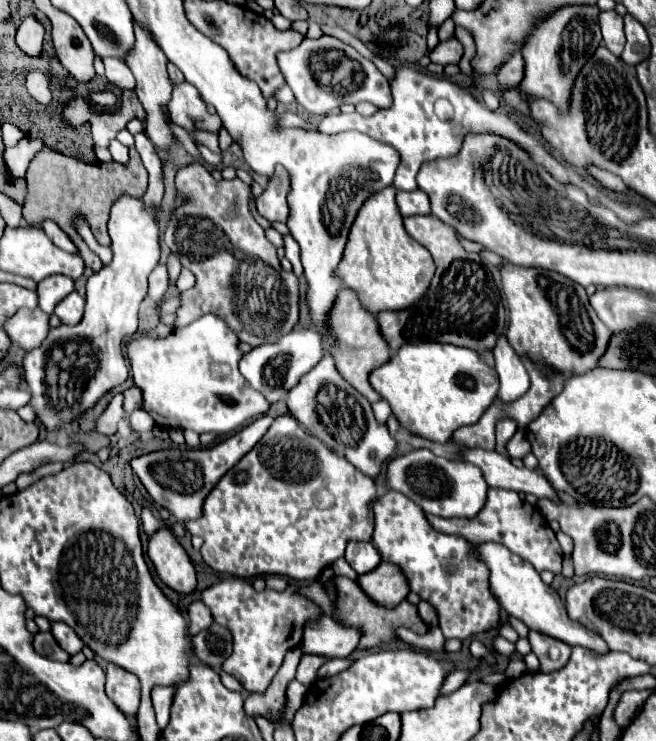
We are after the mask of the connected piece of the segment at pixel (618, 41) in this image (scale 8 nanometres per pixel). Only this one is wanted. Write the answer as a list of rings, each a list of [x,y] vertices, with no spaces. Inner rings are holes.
[[[602,11],[600,13],[600,27],[602,27],[602,37],[604,37],[606,47],[616,57],[620,57],[620,53],[624,51],[624,43],[626,43],[622,17],[616,11]]]

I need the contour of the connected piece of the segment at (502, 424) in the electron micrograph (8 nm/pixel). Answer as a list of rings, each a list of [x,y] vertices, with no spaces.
[[[498,419],[496,421],[496,451],[500,451],[500,453],[504,453],[506,455],[506,449],[504,449],[504,445],[506,445],[506,441],[516,433],[516,423],[514,423],[514,419]]]

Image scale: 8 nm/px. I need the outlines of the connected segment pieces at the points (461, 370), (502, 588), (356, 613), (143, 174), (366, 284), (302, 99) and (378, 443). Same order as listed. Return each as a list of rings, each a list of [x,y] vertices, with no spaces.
[[[408,343],[370,375],[372,387],[390,403],[400,425],[430,441],[448,443],[460,427],[474,425],[498,391],[496,369],[466,347],[448,343]]]
[[[480,543],[480,545],[474,547],[474,551],[476,551],[478,559],[482,563],[486,563],[486,567],[490,571],[492,595],[496,595],[496,601],[500,603],[500,607],[506,609],[510,615],[524,621],[530,629],[536,629],[536,631],[550,635],[550,637],[556,637],[556,639],[560,639],[560,641],[564,641],[572,647],[580,645],[580,647],[588,647],[596,653],[608,651],[608,647],[606,647],[606,643],[600,635],[586,629],[582,623],[572,621],[566,615],[566,609],[564,609],[560,595],[540,579],[540,575],[536,573],[536,569],[528,561],[520,559],[516,553],[508,551],[500,543]]]
[[[336,577],[336,587],[338,587],[338,599],[336,599],[336,611],[340,617],[342,625],[348,627],[364,627],[364,637],[360,639],[358,649],[366,649],[366,647],[374,647],[378,643],[390,643],[396,639],[394,629],[404,625],[416,633],[426,633],[428,625],[422,621],[418,607],[412,605],[408,599],[404,599],[402,603],[398,603],[396,607],[388,609],[388,607],[380,607],[378,603],[372,603],[372,599],[368,599],[368,595],[364,595],[364,591],[360,591],[360,585],[348,577]]]
[[[130,147],[130,159],[128,163],[117,163],[116,161],[108,161],[108,163],[98,163],[98,165],[82,163],[74,157],[66,157],[62,153],[56,151],[40,151],[36,155],[36,159],[32,159],[28,171],[26,171],[26,181],[28,181],[28,195],[24,199],[24,219],[32,225],[40,225],[44,219],[52,219],[56,221],[72,239],[72,243],[78,247],[86,267],[90,267],[92,271],[100,271],[102,269],[102,261],[100,259],[92,259],[92,251],[86,249],[84,239],[80,237],[80,233],[76,231],[76,227],[72,227],[76,217],[84,217],[88,227],[92,229],[96,241],[100,245],[110,245],[110,237],[106,231],[106,223],[108,223],[108,215],[110,215],[110,207],[112,203],[120,197],[120,195],[144,195],[146,189],[130,189],[128,187],[148,187],[148,171],[136,151],[136,147]]]
[[[392,185],[372,195],[364,207],[360,207],[336,273],[344,281],[344,287],[354,289],[364,307],[372,313],[386,309],[400,311],[412,307],[426,295],[434,275],[434,261],[428,249],[414,241],[404,229],[402,215],[396,207],[396,189]]]
[[[322,35],[320,39],[304,39],[296,49],[288,53],[278,53],[280,71],[286,77],[288,87],[294,91],[296,101],[314,115],[326,115],[338,109],[346,99],[356,105],[360,101],[374,103],[384,109],[392,105],[390,85],[386,77],[376,69],[376,65],[364,59],[352,45],[336,37]]]
[[[326,353],[324,359],[304,375],[292,391],[288,391],[288,411],[326,447],[346,457],[370,479],[376,479],[382,473],[384,463],[396,453],[396,439],[388,433],[386,425],[380,425],[374,419],[370,401],[336,371],[334,357],[330,353]]]

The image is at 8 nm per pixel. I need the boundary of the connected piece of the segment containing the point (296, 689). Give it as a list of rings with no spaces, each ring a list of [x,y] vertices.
[[[290,683],[290,687],[288,687],[288,693],[286,693],[286,697],[288,697],[288,707],[284,709],[286,711],[286,721],[292,721],[292,717],[294,717],[294,713],[296,713],[296,709],[302,705],[302,701],[304,701],[304,695],[306,695],[306,687],[302,685],[302,683]]]

